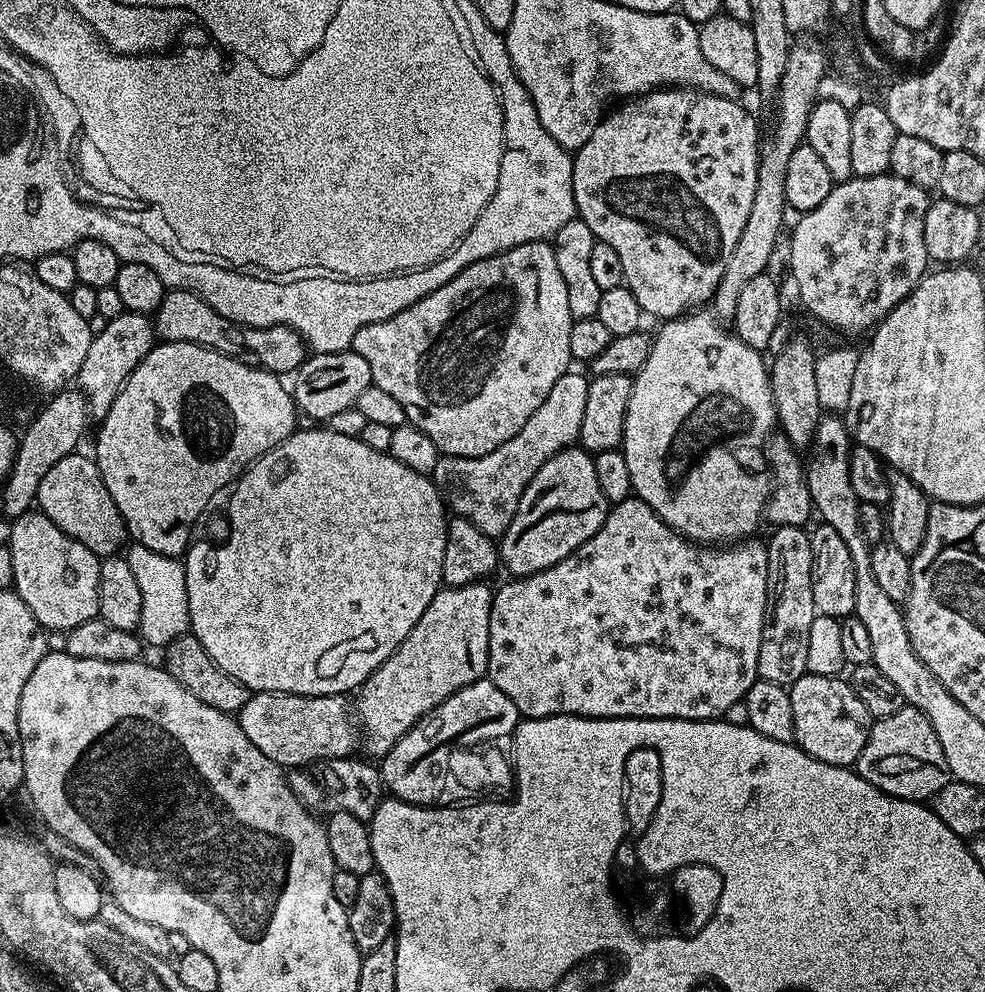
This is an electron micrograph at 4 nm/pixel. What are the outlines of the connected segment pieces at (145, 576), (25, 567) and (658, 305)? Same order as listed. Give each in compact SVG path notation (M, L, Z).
M133 543L131 547L127 549L126 559L142 590L142 618L138 635L145 645L153 644L157 650L163 650L170 642L174 642L174 638L185 635L190 628L184 565L177 557L158 554L141 544Z
M39 510L22 514L17 520L11 521L12 529L8 532L6 547L13 562L12 584L17 596L26 602L30 614L40 627L53 633L67 634L74 626L82 626L82 622L90 622L100 615L98 610L98 574L100 573L101 557L95 556L82 542L70 538L48 516Z
M658 88L629 99L617 112L609 111L600 125L590 134L590 138L581 148L575 149L572 157L572 185L574 186L574 202L579 219L590 226L597 240L606 242L618 253L622 262L624 282L638 298L638 306L649 317L657 316L657 321L675 320L701 306L707 305L718 290L718 282L722 282L722 274L726 271L726 262L730 262L730 254L734 254L734 246L746 227L746 218L750 215L750 206L754 202L754 186L758 182L758 162L760 161L760 145L762 132L756 129L756 120L740 104L728 100L727 95L715 96L705 92L697 92L694 88Z

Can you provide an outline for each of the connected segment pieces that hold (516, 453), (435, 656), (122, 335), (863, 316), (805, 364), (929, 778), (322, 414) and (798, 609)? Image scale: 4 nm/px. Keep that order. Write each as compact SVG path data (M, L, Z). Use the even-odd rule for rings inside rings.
M576 370L562 374L562 378L558 378L558 382L554 382L550 394L546 394L546 402L542 402L542 406L538 406L538 410L534 410L533 416L526 421L526 426L522 426L522 430L518 430L518 434L514 438L510 438L510 442L502 442L502 446L498 446L498 450L494 450L490 454L482 454L478 458L441 455L439 462L430 474L430 479L444 497L445 505L451 511L453 508L456 511L453 513L459 519L474 522L474 526L478 526L478 530L482 530L482 534L493 538L503 536L505 530L510 526L510 522L514 522L518 502L522 502L522 494L526 490L530 478L534 478L534 474L538 474L538 470L542 470L542 466L546 462L550 462L550 458L554 458L554 454L558 454L564 448L573 447L579 441L582 430L582 413L586 411L588 381L587 375L583 376Z
M487 583L457 588L441 587L414 630L364 679L354 696L354 715L362 733L362 748L372 758L383 758L430 710L450 694L485 679L490 642L491 587Z
M124 311L121 316L108 321L102 334L92 337L90 350L82 361L82 370L78 377L78 391L86 398L89 417L93 421L103 422L114 398L122 390L128 375L146 358L146 354L157 343L158 337L153 321L137 312Z
M885 174L883 176L858 176L850 180L837 183L826 194L826 202L822 206L814 206L814 210L803 213L792 232L792 245L788 248L788 260L792 263L792 280L796 283L796 292L804 303L804 308L816 320L837 328L840 332L864 332L875 329L876 325L883 320L884 315L898 302L902 302L914 290L916 283L926 275L930 268L930 261L926 254L926 242L924 241L924 223L926 222L926 210L930 203L930 196L925 189L914 186L902 178Z
M789 335L788 341L780 353L773 355L770 360L770 379L772 382L772 401L776 407L776 422L779 431L790 438L790 442L797 450L807 449L811 445L814 434L820 425L822 409L818 402L818 390L814 379L814 366L816 365L817 349L812 349L812 344L804 336Z
M905 706L894 714L879 717L868 729L868 741L862 754L855 762L854 771L866 782L870 782L887 796L895 796L897 800L927 801L935 792L942 790L950 782L948 763L942 754L942 742L938 742L938 734L934 734L934 726L930 726L930 718L922 714L922 710Z
M354 351L318 352L309 355L304 363L296 369L291 381L290 391L296 402L296 407L303 415L310 417L313 422L332 422L335 416L343 412L352 412L358 398L367 388L373 387L370 365L362 354Z
M782 526L766 540L768 549L768 613L764 615L762 646L758 646L759 679L790 686L807 672L806 649L810 625L818 615L812 589L812 551L810 535L804 528Z

